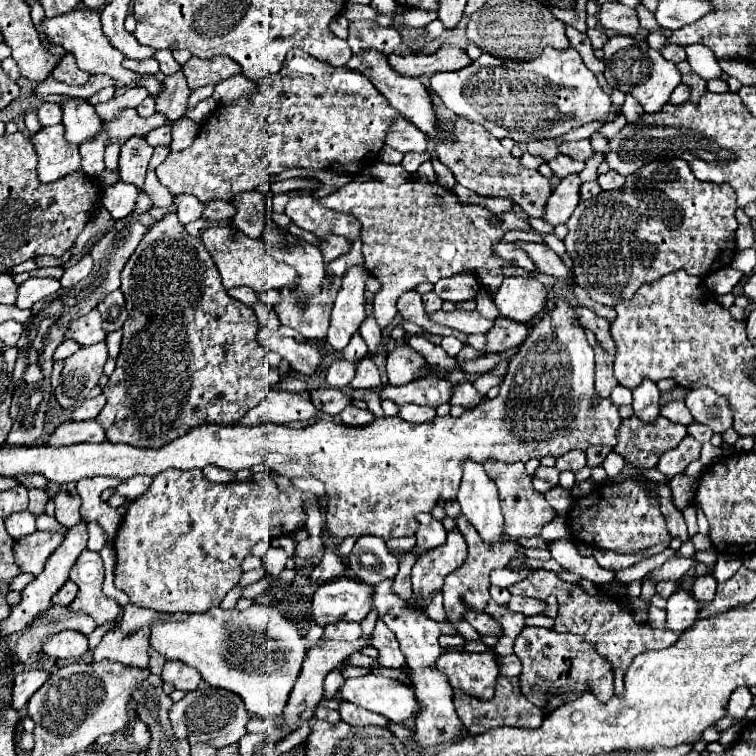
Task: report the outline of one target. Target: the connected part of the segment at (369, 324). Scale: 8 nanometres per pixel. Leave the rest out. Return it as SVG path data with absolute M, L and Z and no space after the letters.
M365 301L365 319L363 319L361 327L359 327L359 333L365 339L365 343L369 347L369 353L379 355L383 339L381 339L381 329L377 327L377 323L373 319L373 307L371 305L373 305L371 301Z

